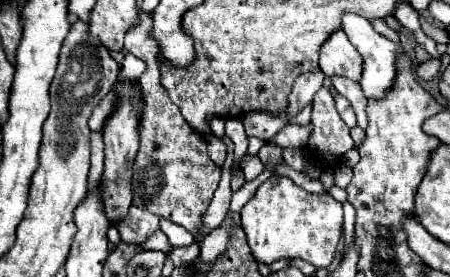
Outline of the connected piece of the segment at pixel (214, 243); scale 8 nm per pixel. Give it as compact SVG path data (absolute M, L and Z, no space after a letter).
M227 213L225 221L215 229L211 231L203 241L201 241L201 253L199 253L199 259L201 261L215 261L219 253L225 251L227 243L229 243L229 231L233 225L239 225L239 213Z

